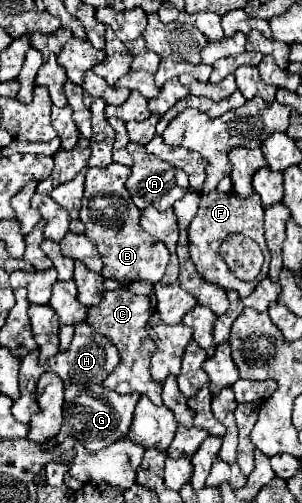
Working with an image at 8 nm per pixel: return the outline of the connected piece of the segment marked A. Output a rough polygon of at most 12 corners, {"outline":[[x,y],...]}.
{"outline":[[130,141],[126,181],[138,209],[166,211],[188,193],[188,175]]}

